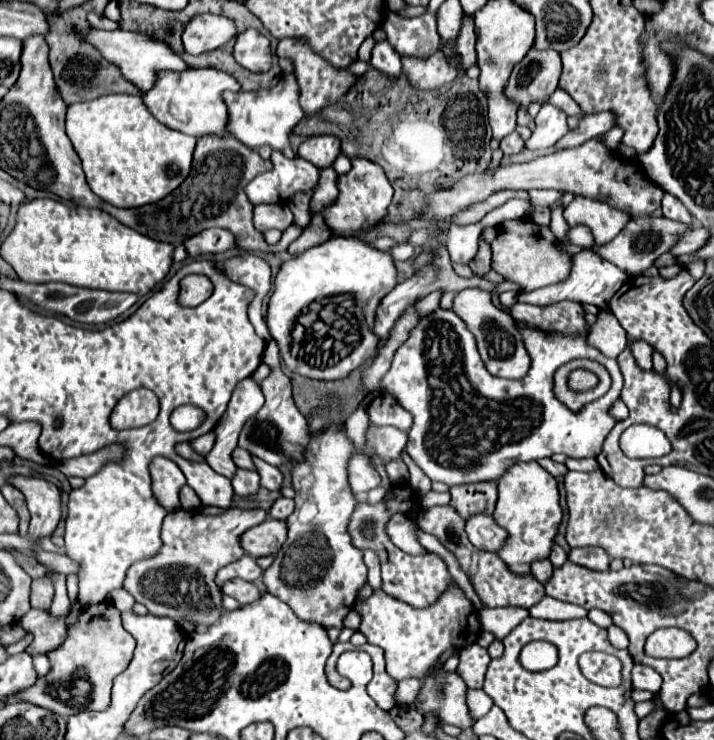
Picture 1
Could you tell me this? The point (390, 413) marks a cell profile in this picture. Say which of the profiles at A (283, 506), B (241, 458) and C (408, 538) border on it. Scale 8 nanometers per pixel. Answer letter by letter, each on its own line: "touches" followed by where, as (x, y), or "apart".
A: apart
B: apart
C: apart

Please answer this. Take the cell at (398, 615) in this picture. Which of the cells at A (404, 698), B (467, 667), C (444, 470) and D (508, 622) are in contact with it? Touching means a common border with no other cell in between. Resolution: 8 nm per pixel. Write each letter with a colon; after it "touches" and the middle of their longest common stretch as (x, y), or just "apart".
A: touches (418, 690)
B: touches (463, 678)
C: apart
D: touches (479, 621)

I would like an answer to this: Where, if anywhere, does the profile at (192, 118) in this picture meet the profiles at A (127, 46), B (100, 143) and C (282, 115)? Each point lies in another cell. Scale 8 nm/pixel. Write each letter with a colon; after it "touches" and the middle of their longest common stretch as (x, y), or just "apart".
A: touches (165, 72)
B: touches (164, 123)
C: touches (227, 106)

